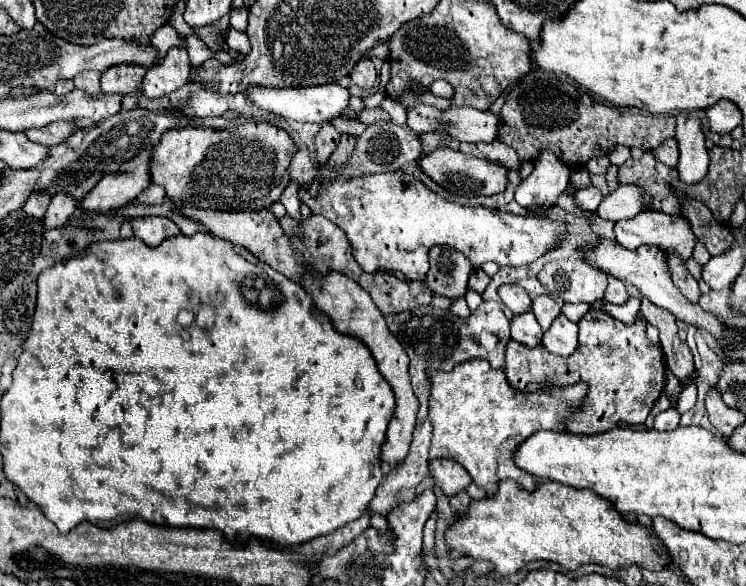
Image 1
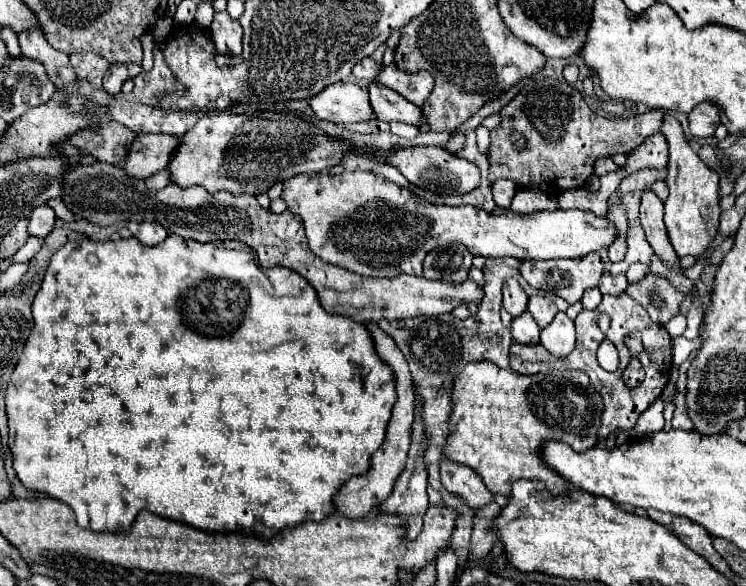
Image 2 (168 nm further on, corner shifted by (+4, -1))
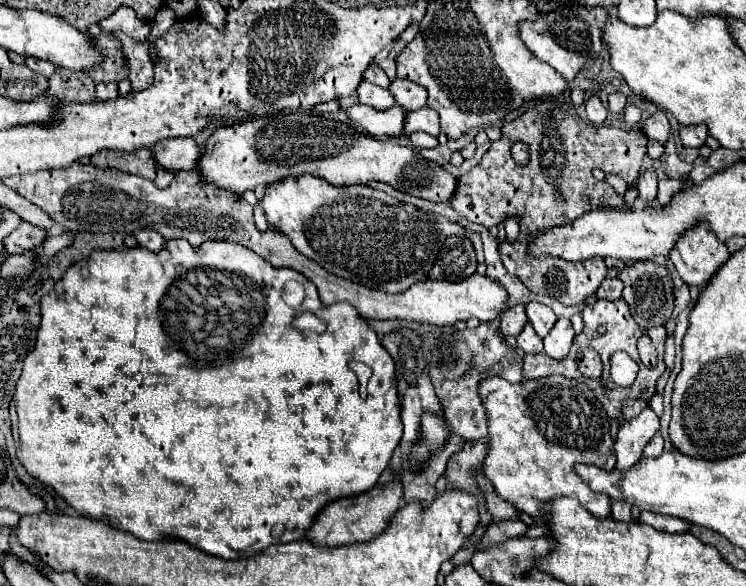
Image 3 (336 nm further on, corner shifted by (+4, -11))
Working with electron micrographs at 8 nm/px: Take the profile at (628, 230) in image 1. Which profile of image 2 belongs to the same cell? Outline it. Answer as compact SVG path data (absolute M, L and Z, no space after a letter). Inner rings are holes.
M665 113L665 121L661 125L661 133L665 135L669 143L669 163L667 163L667 187L669 187L669 199L665 201L665 227L669 233L669 241L673 249L679 253L679 257L693 255L701 257L709 245L713 243L717 235L717 223L719 223L719 173L709 169L699 155L689 147L683 129L679 121Z

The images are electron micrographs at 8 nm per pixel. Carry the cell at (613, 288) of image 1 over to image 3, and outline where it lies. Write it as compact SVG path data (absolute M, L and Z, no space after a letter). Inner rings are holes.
M607 277L601 287L597 289L597 297L599 299L621 299L621 291L623 291L623 283L619 277Z

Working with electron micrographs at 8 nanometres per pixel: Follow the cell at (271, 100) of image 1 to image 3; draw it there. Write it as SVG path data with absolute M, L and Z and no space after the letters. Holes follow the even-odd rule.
M353 105L345 109L349 121L353 121L361 133L373 135L373 137L399 137L403 129L403 119L405 119L405 109L393 107L393 111L377 111L369 105Z

